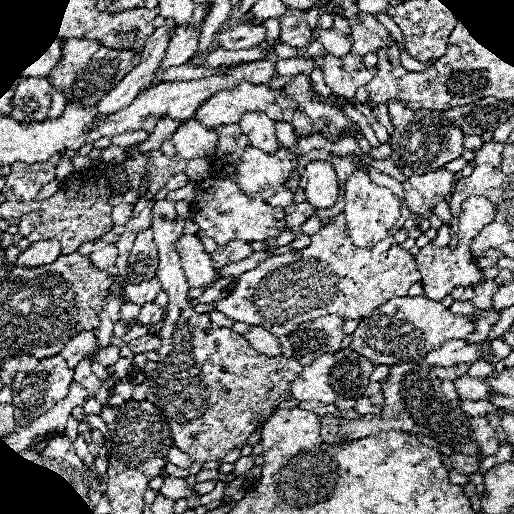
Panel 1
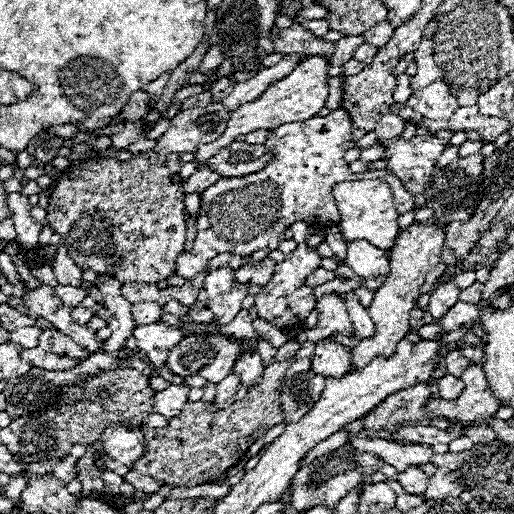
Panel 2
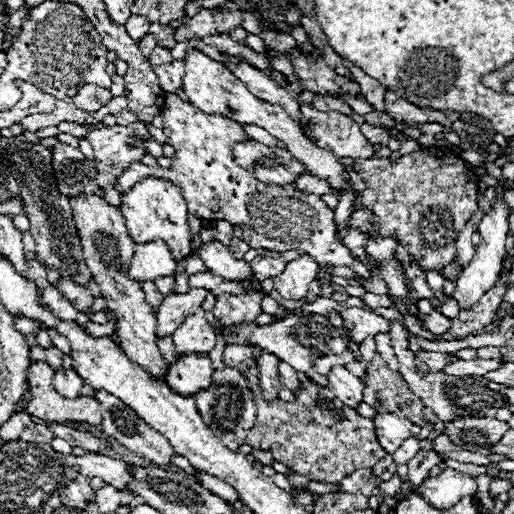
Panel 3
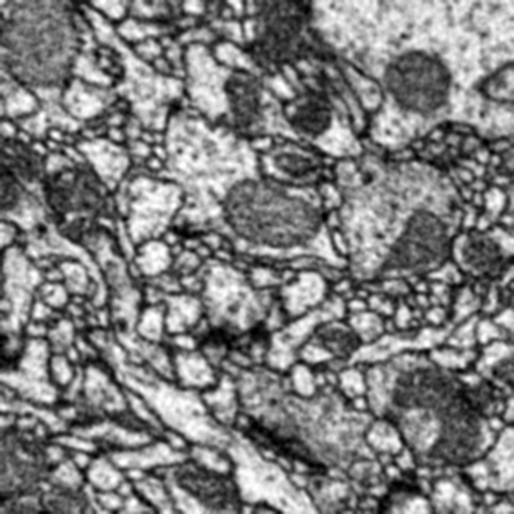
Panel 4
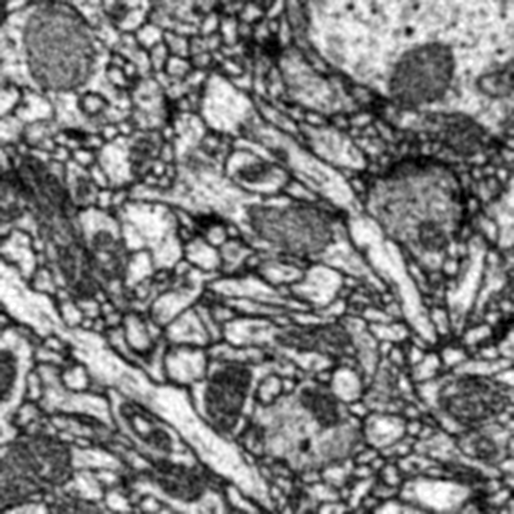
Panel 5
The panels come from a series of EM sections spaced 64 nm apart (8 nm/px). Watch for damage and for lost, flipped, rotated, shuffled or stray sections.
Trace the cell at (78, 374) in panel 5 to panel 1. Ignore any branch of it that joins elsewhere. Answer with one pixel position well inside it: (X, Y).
(268, 6)

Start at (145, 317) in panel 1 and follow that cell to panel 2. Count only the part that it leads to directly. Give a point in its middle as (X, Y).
(149, 312)

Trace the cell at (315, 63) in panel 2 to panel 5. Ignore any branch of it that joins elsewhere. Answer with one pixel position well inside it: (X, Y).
(226, 110)

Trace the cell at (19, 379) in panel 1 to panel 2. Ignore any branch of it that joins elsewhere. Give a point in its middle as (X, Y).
(1, 364)

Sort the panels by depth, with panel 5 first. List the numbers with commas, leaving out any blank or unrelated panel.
5, 3, 2, 4, 1

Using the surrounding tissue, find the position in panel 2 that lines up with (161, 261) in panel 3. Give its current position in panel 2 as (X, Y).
(363, 262)

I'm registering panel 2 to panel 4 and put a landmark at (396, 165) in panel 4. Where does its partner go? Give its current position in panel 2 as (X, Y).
(121, 163)

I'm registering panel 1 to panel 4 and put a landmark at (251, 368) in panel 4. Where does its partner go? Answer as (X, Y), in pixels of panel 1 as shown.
(167, 183)

